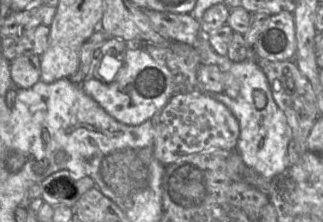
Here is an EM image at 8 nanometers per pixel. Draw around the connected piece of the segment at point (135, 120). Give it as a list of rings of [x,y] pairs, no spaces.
[[[129,45],[112,82],[104,83],[93,76],[81,87],[110,116],[126,125],[139,125],[159,113],[175,94],[172,74],[167,66],[154,60],[144,47]]]

